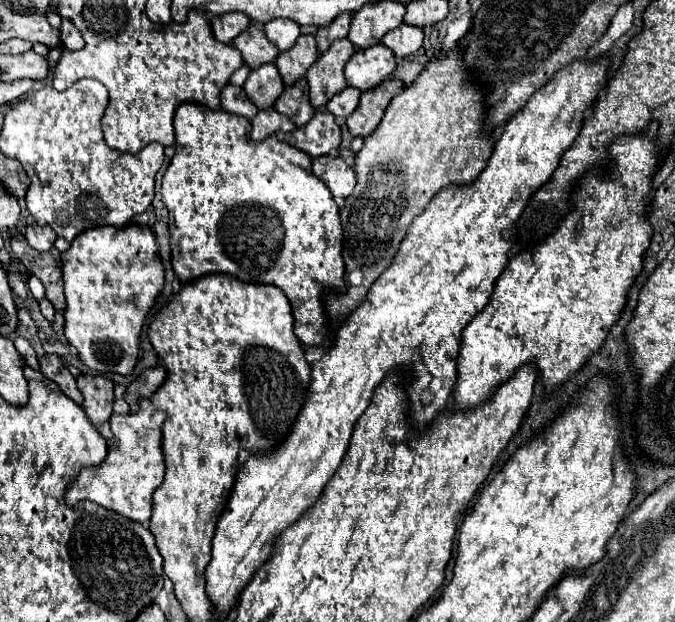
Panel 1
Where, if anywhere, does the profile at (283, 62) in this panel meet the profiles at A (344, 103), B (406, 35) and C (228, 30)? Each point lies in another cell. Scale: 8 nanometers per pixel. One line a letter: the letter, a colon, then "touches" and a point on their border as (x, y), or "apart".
A: apart
B: apart
C: apart

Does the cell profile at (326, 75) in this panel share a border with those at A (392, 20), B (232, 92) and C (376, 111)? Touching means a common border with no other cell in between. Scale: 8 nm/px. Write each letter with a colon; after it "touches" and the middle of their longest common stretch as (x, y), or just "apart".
A: touches (351, 41)
B: apart
C: apart

